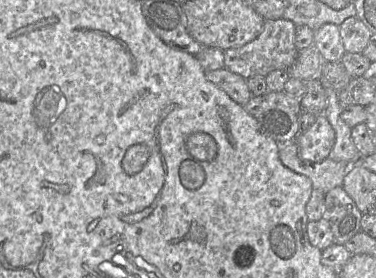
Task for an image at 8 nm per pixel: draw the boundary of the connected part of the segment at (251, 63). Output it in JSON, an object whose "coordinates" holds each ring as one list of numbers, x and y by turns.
{"coordinates":[[283,18,265,21,257,38,241,47,224,51,224,68,246,80,253,76,266,77,275,70,289,70,299,52,295,45,296,28,293,22]]}

